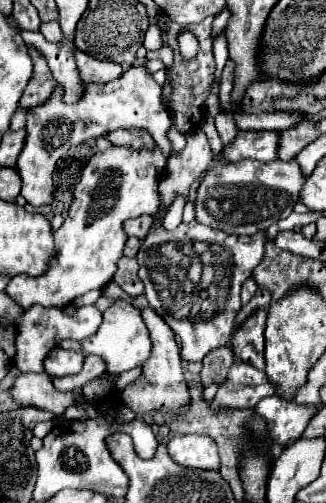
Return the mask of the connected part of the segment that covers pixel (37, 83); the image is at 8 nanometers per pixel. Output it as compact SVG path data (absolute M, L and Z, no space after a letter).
M29 46L29 56L33 60L33 76L19 100L19 108L23 108L23 110L31 110L35 106L45 104L45 100L49 100L49 96L57 84L49 72L49 66L45 64L45 58L41 56L41 52L37 52L33 46Z

